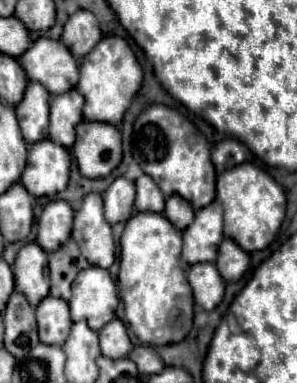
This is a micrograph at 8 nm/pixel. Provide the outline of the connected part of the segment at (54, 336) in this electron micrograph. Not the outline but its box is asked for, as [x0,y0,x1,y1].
[35,295,73,345]

